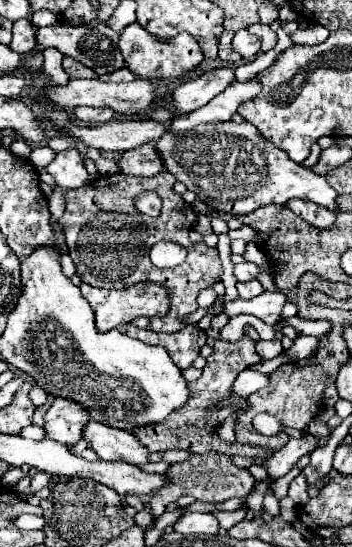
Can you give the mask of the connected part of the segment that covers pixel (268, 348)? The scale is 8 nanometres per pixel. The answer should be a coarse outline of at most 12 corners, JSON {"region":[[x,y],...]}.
{"region":[[257,340],[257,354],[265,360],[283,352],[281,340]]}

